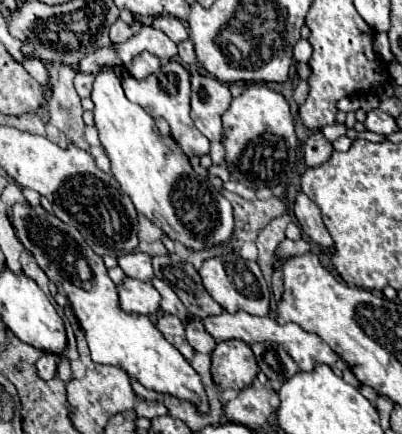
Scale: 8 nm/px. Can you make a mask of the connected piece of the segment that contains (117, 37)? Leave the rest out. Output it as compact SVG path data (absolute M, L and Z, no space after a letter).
M117 19L117 23L113 23L113 27L111 27L109 35L111 35L113 43L123 43L123 41L131 39L133 35L137 35L137 31L139 31L141 27L143 27L143 23L141 23L141 21L137 21L137 19L135 19L135 23L133 23L133 25L129 25L129 23L125 23L125 21Z

